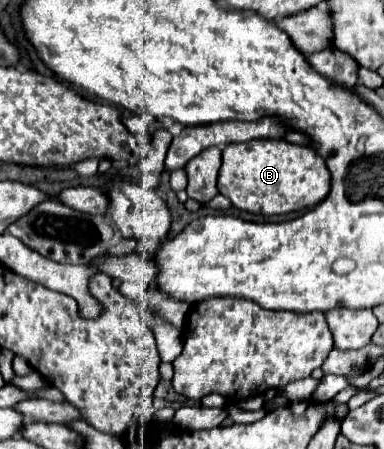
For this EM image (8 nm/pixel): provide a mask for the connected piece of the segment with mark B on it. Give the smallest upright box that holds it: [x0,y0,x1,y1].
[219,140,331,216]

